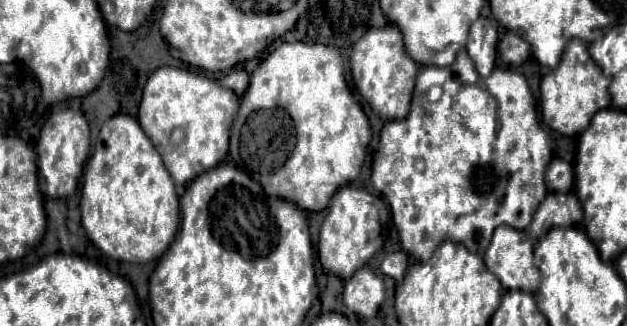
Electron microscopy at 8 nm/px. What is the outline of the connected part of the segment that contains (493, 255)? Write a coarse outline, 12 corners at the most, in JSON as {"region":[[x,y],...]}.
{"region":[[495,231],[483,259],[503,289],[535,293],[541,273],[527,231]]}

